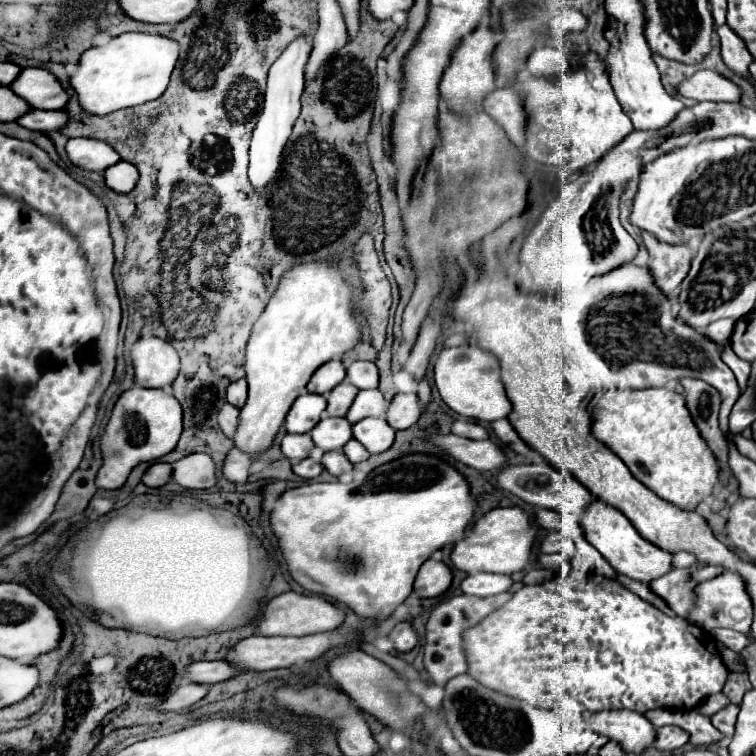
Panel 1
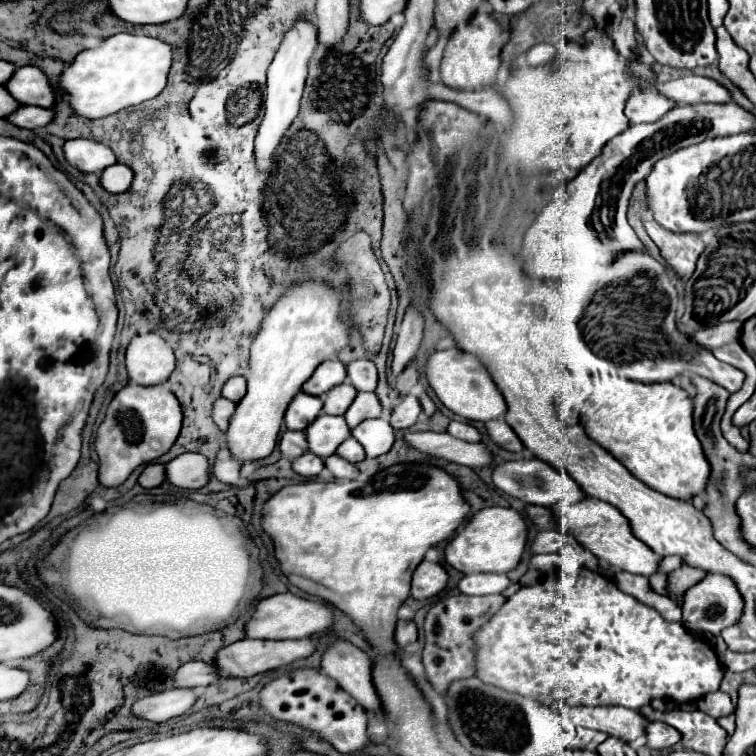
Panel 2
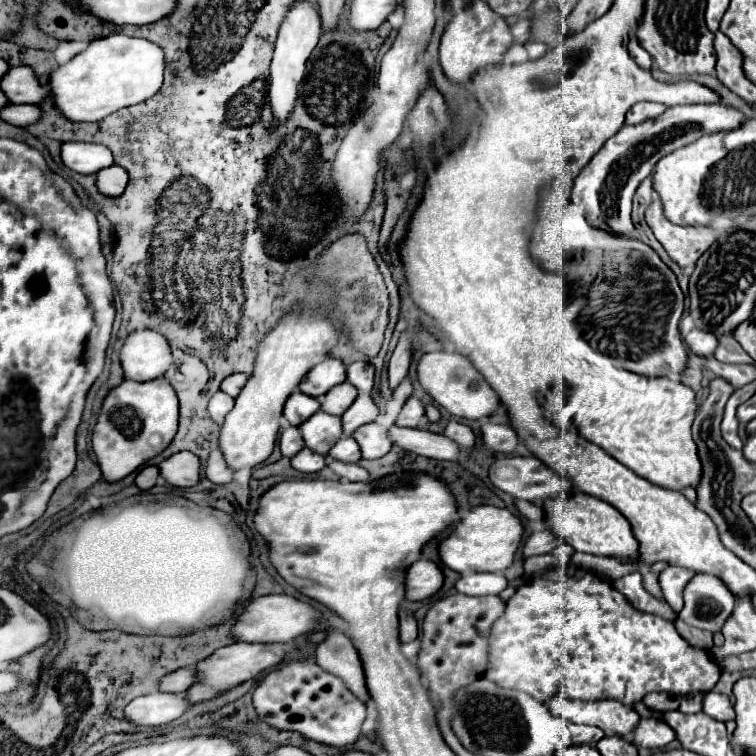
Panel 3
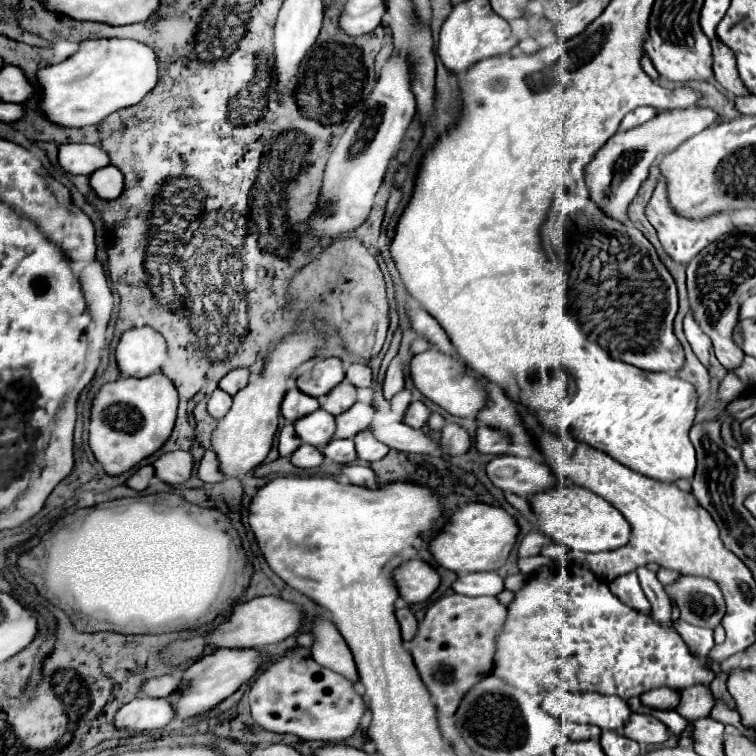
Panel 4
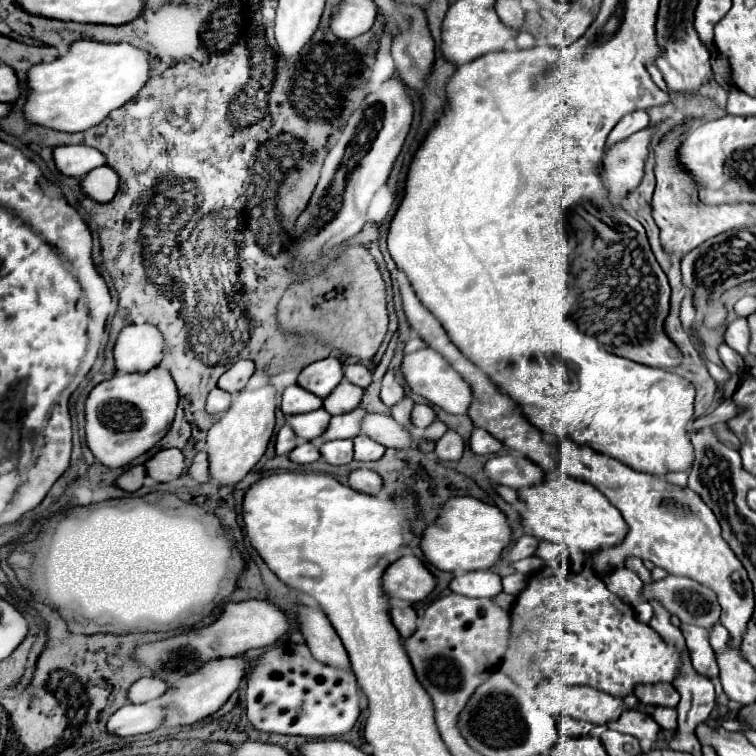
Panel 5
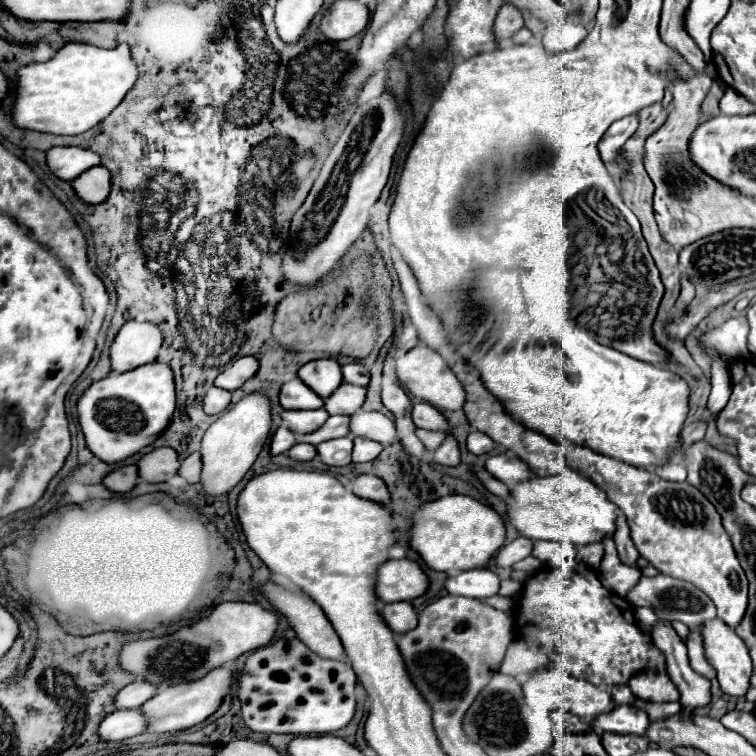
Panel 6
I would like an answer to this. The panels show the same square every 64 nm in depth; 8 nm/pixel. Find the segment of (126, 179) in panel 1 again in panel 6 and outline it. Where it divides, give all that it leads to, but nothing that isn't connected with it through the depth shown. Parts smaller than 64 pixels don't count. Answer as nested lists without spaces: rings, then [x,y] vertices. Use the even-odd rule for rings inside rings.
[[[94,166],[72,180],[72,188],[86,204],[100,204],[110,192],[110,172],[104,166]]]

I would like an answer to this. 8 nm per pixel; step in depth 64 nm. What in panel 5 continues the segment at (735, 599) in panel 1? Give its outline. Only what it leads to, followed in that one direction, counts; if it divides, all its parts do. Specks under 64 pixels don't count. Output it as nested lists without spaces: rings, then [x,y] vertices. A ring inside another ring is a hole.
[[[666,576],[654,584],[644,584],[642,600],[656,600],[672,616],[678,616],[680,622],[702,628],[712,628],[712,624],[720,618],[716,594],[710,588],[682,576]]]

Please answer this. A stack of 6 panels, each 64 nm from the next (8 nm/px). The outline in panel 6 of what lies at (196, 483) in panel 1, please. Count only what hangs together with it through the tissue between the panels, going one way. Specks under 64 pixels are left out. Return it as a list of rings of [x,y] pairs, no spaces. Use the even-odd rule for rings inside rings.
[[[156,448],[138,460],[138,476],[146,482],[166,482],[176,474],[180,462],[172,448]]]

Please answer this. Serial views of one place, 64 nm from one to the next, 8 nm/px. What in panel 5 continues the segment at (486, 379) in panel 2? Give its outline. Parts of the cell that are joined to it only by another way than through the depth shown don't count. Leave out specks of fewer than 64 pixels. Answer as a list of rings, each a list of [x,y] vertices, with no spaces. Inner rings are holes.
[[[424,346],[412,354],[406,354],[402,358],[400,372],[404,374],[410,390],[424,396],[428,402],[440,406],[442,410],[446,410],[450,414],[466,414],[468,412],[468,406],[472,402],[472,390],[470,390],[468,382],[464,382],[460,378],[460,374],[436,350]]]

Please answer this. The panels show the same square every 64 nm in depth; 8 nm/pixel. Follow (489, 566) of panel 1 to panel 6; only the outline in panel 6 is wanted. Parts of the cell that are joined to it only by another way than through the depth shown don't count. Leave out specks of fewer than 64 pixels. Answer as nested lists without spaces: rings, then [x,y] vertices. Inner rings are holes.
[[[458,494],[420,504],[414,512],[414,524],[410,528],[410,546],[420,554],[428,568],[438,572],[460,572],[470,566],[486,566],[504,544],[504,538],[504,522],[490,506]]]

